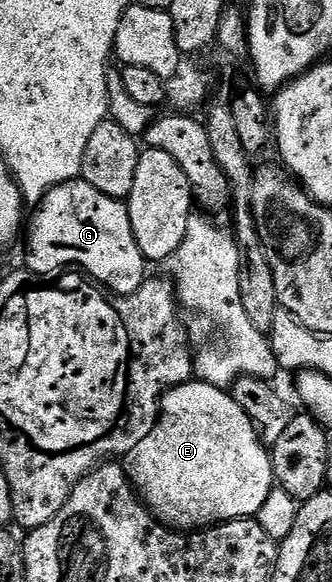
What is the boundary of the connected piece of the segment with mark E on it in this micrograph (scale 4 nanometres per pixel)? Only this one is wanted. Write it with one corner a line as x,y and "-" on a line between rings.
196,378
187,384
177,384
161,397
157,423
147,434
147,438
143,438
143,442
139,442
139,446
135,446
135,450
131,450
128,456
124,457
123,467
125,475
129,477
130,484
133,485
137,495
141,497
145,507
170,530
204,530
212,528
215,524
225,524
229,520
256,517
257,511
263,506
263,502
267,502
267,494
273,491
275,487
273,458
270,449
262,444
260,436
257,435
257,427
253,425
251,418
247,418
247,414
243,414
239,402
235,402
233,395
226,389
205,384

